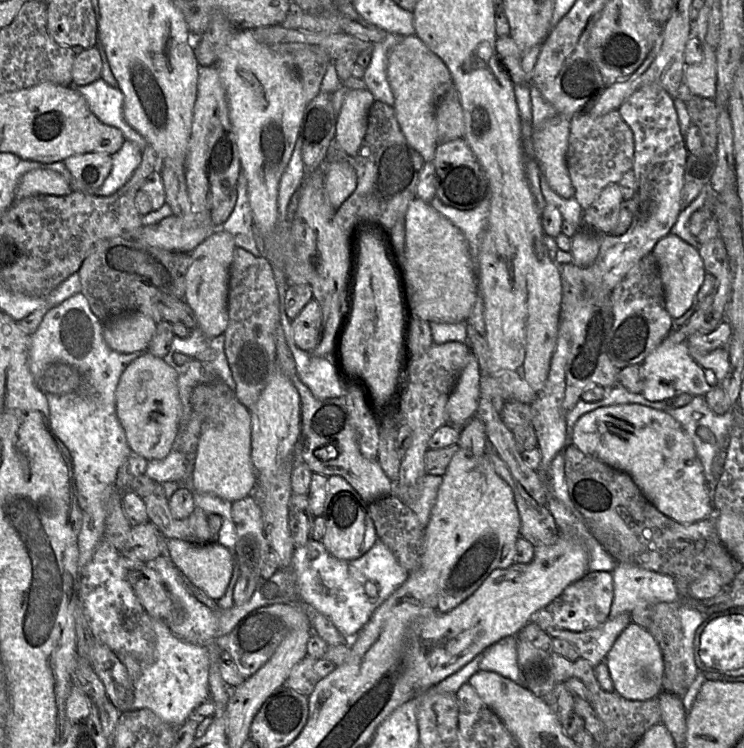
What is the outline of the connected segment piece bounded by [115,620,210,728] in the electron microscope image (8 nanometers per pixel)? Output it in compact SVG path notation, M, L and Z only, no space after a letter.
M155 620L153 629L156 645L152 661L142 661L125 652L115 654L126 667L132 681L132 709L150 709L165 722L179 728L198 705L210 700L209 651L207 646L181 640L165 622Z

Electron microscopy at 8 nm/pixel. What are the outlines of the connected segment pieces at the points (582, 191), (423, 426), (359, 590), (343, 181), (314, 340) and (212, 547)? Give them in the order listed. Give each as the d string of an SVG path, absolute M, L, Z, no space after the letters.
M618 110L599 117L583 113L570 119L567 168L575 189L573 197L583 210L590 207L607 186L618 184L622 176L632 169L633 162L633 133Z
M446 342L433 343L419 358L412 357L401 400L400 423L407 424L412 430L412 441L400 460L401 485L414 486L425 474L424 455L428 449L428 441L440 426L449 423L446 413L447 401L470 354L468 343Z
M310 539L304 546L294 550L291 564L291 572L279 569L271 578L259 578L257 587L248 601L242 605L234 605L225 611L218 610L219 635L226 636L236 626L236 624L253 610L277 603L302 602L313 612L326 615L334 624L339 633L346 640L351 640L363 626L368 622L375 610L402 584L409 576L409 572L404 569L390 551L390 549L379 539L361 557L345 561L333 557L325 548L322 542Z
M336 161L323 166L325 172L325 190L332 207L337 210L355 191L357 174L347 161Z
M313 298L292 320L292 333L296 345L306 352L312 351L318 343L321 325L322 310Z
M167 539L167 552L183 577L207 596L218 600L225 594L235 566L234 556L226 547L218 543L197 545L180 539Z

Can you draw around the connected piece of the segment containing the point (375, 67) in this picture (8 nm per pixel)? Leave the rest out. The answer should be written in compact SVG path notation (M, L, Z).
M389 32L384 40L373 43L371 61L365 68L363 77L374 100L382 101L392 107L395 99L387 77L389 50L400 42L403 36L407 35Z

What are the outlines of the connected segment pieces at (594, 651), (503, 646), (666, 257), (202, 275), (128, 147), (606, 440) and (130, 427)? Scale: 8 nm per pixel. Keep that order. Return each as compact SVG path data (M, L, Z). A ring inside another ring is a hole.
M621 613L599 627L583 632L572 632L558 628L548 628L546 632L552 638L563 639L572 644L580 657L593 667L604 662L613 644L626 627L632 622L629 613Z
M508 636L486 649L479 663L479 670L495 672L513 682L520 683L516 641L517 636Z
M669 233L655 245L651 252L658 263L660 277L665 293L665 307L673 320L683 316L694 304L706 270L698 248L693 247Z
M219 228L190 253L184 300L192 309L198 328L207 338L224 334L228 325L228 276L235 248L233 236Z
M125 140L121 148L111 156L112 168L109 176L96 191L89 192L96 196L109 196L120 189L132 176L142 161L143 150L134 142Z
M639 404L597 408L577 420L570 430L570 443L629 474L659 512L679 523L695 523L714 513L709 485L694 443L682 425L664 411Z
M145 351L133 360L120 376L115 408L132 453L150 461L164 459L174 449L181 418L178 374L164 359Z

